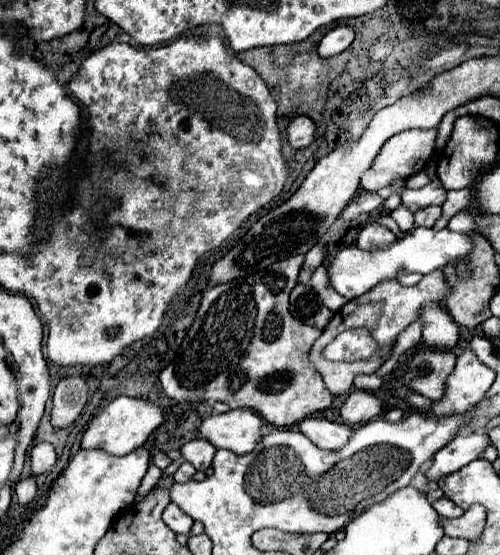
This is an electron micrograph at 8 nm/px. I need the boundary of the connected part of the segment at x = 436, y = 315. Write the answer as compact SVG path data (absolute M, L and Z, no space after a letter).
M437 303L427 305L427 309L421 315L421 321L425 323L423 341L427 347L431 347L431 349L453 349L457 345L457 341L459 341L457 323Z

